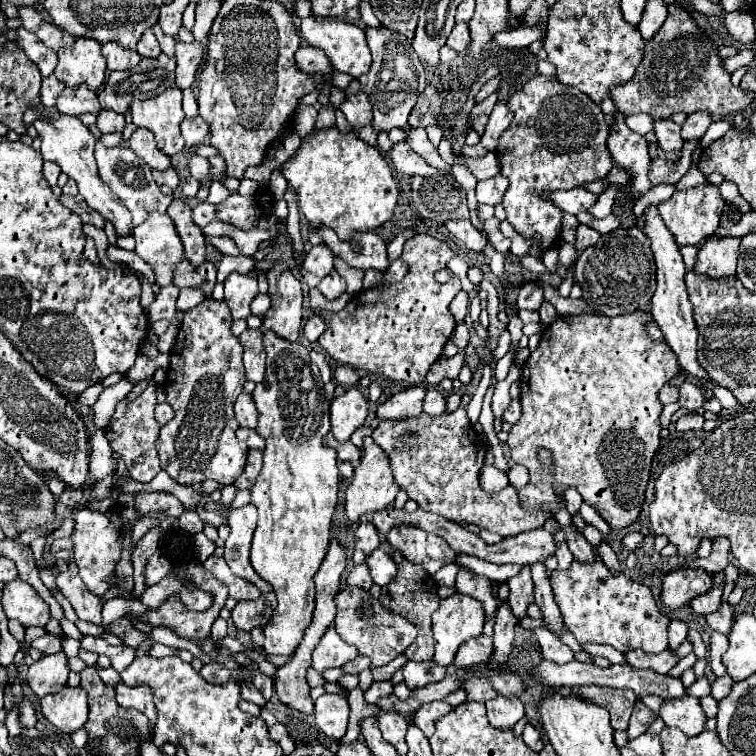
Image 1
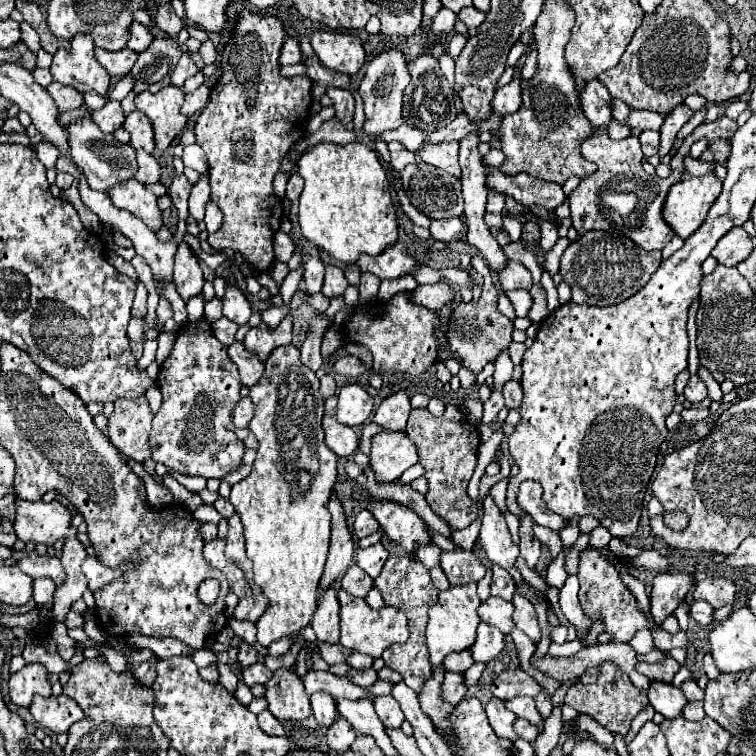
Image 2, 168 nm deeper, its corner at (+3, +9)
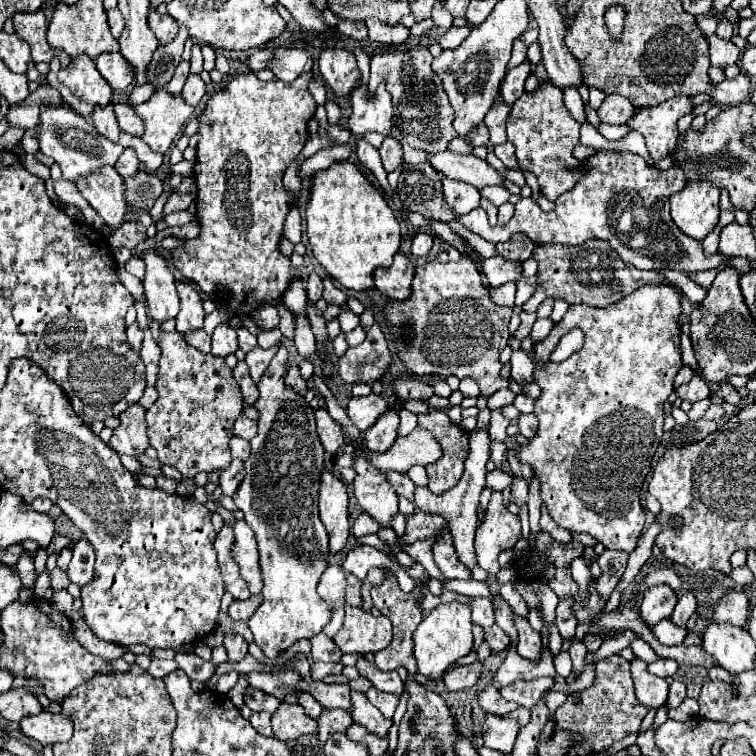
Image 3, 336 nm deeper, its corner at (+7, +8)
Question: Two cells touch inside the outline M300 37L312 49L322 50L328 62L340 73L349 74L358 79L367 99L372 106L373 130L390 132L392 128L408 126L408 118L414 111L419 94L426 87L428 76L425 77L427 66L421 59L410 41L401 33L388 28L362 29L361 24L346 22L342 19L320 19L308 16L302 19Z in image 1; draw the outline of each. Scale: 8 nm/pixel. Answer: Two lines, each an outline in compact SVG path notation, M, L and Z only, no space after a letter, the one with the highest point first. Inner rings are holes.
M308 16L302 19L300 25L300 37L307 42L312 49L322 50L327 56L328 62L340 73L349 74L354 79L359 79L367 73L372 64L372 55L367 44L366 31L361 24L346 22L342 19L320 19Z
M366 27L367 44L372 55L372 64L367 73L362 74L358 79L367 99L372 106L373 130L390 132L392 128L403 128L408 126L408 118L414 111L415 103L419 94L426 87L428 76L425 77L427 66L421 59L410 41L407 41L401 33L388 30L388 28Z

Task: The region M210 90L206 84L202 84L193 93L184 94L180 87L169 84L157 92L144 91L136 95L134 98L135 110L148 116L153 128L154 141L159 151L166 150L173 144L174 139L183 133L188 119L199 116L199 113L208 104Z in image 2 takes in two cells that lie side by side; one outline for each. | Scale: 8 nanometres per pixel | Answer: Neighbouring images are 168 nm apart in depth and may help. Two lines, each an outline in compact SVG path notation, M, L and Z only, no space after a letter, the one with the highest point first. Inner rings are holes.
M172 84L165 85L157 92L144 91L134 98L135 110L148 116L159 151L173 144L174 139L186 128L187 117L180 114L184 92Z
M202 84L193 93L185 94L180 114L184 114L187 120L199 116L199 113L208 104L210 90L206 84Z

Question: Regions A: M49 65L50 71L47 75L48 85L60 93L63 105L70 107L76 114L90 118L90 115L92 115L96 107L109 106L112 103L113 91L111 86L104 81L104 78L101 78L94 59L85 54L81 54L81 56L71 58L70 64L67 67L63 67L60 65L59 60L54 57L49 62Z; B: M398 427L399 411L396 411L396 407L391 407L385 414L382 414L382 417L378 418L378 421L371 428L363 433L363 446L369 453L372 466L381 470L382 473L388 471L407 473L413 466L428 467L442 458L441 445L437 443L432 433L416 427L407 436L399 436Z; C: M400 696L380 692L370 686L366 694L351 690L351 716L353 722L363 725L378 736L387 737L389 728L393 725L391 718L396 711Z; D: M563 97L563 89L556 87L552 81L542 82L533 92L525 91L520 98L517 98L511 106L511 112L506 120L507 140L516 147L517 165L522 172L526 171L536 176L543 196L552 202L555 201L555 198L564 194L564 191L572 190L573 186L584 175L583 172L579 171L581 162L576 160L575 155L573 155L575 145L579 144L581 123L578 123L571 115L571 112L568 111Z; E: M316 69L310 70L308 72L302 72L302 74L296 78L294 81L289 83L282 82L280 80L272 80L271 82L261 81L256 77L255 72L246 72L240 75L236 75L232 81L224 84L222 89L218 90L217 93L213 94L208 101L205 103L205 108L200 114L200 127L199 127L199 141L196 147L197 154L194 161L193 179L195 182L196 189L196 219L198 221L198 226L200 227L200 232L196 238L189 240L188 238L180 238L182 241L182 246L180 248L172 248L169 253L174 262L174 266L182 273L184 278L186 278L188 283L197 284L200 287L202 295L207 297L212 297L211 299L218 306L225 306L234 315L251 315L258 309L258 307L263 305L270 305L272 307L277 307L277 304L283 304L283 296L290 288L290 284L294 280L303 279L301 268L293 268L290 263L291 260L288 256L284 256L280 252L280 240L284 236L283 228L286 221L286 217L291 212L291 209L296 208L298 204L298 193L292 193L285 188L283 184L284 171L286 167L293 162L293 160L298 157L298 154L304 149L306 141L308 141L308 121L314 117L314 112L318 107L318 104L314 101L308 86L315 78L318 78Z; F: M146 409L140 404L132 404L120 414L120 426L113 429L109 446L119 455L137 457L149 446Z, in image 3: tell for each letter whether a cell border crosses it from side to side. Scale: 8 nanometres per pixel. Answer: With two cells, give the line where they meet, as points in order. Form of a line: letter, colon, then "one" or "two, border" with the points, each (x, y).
A: one
B: two, border (398, 435), (384, 451), (369, 453)
C: two, border (365, 694), (367, 699), (385, 717), (390, 719)
D: one
E: one
F: one

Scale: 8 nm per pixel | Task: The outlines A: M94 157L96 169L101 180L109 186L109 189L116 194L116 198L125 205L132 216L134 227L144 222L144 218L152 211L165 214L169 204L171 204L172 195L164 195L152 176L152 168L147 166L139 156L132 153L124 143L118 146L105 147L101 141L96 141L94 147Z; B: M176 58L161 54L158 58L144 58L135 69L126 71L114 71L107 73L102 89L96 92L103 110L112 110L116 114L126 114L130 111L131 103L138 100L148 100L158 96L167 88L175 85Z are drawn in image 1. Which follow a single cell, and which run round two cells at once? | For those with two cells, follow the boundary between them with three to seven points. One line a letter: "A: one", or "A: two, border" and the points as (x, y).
A: one
B: one

